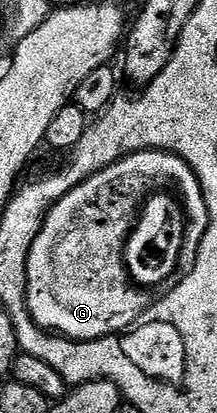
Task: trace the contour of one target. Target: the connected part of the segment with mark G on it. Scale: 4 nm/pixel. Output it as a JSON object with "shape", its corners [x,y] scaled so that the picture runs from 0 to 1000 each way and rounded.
{"shape":[[[650,363],[594,373],[498,407],[442,416],[373,441],[313,475],[295,475],[212,518],[184,562],[129,610],[120,632],[120,753],[157,782],[217,804],[369,828],[488,818],[590,797],[645,763],[710,738],[719,695],[654,685],[594,651],[604,559],[664,523],[668,499],[724,479],[760,479],[788,496],[829,494],[806,477],[811,450],[774,426],[728,419],[747,402],[783,402],[783,375],[747,363]]]}

